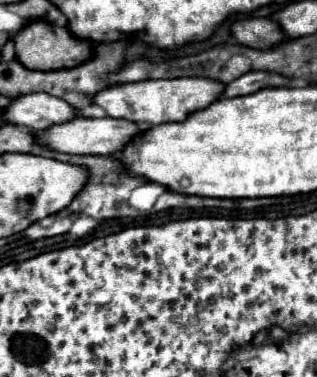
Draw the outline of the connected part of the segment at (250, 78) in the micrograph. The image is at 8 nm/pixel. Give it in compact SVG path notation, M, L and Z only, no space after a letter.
M247 72L245 76L225 84L223 96L227 98L235 98L235 96L245 96L245 94L253 94L261 88L277 88L277 86L287 86L289 78L279 76L279 74L271 74L271 72Z

